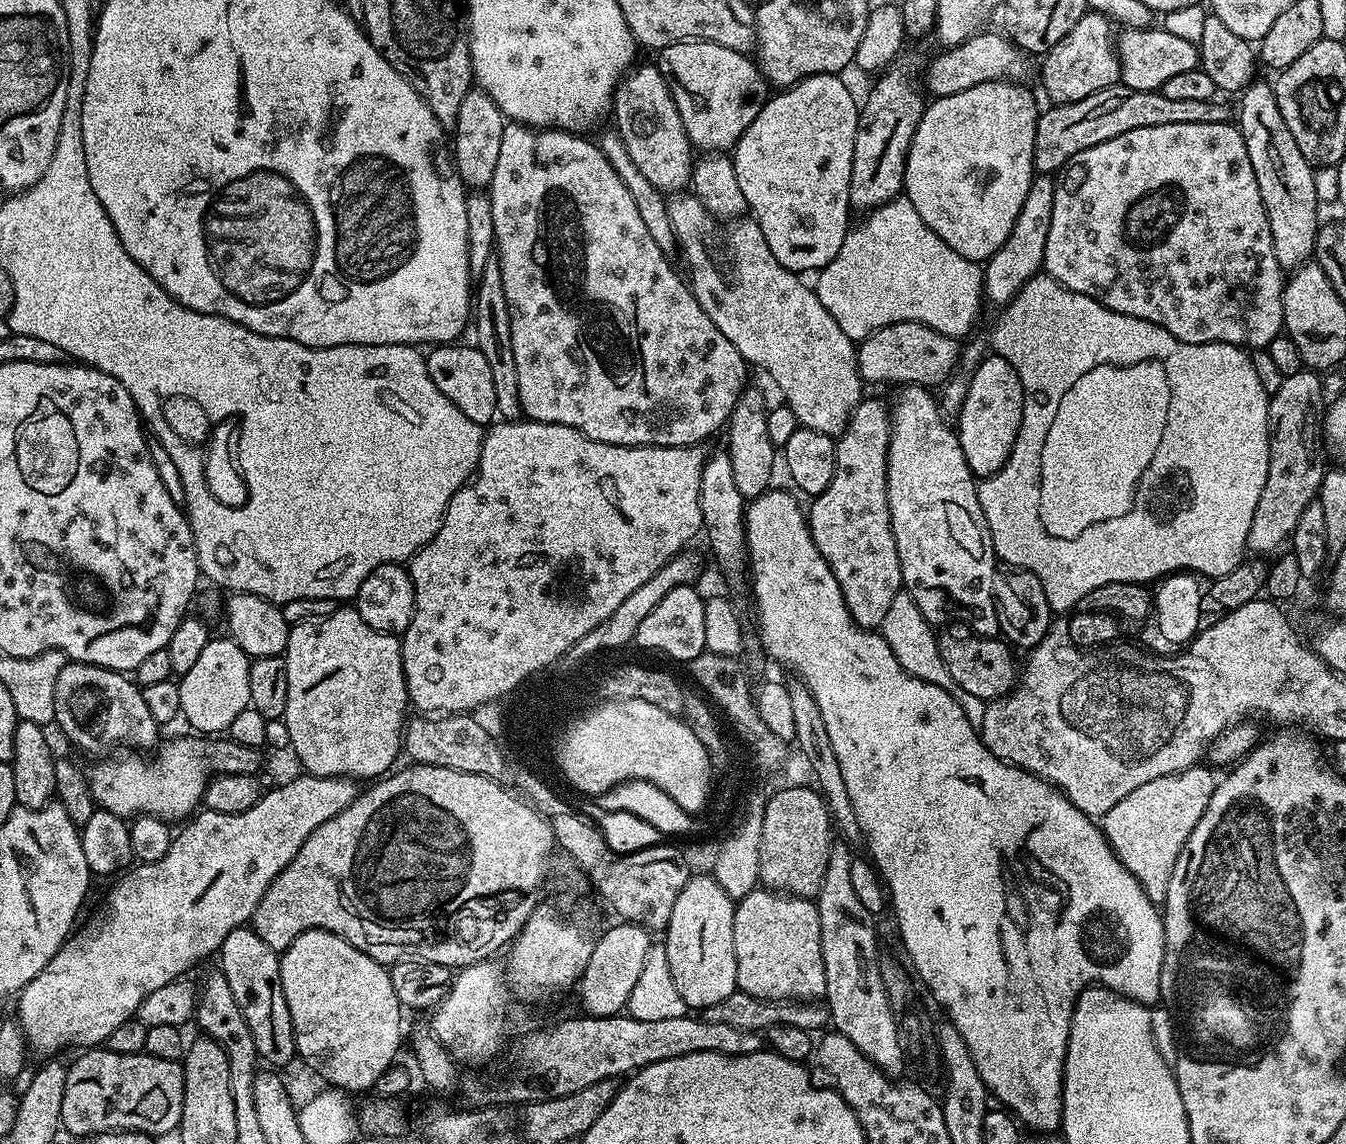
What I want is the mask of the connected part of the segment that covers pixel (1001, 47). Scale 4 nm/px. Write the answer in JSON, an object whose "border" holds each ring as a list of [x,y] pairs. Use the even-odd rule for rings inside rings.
{"border":[[[981,30],[966,42],[941,51],[939,53],[941,56],[933,58],[932,65],[924,76],[925,82],[928,83],[927,91],[929,93],[932,91],[933,97],[962,94],[962,90],[970,90],[970,86],[978,86],[991,80],[1020,82],[1025,79],[1023,76],[1028,72],[1029,57],[1017,48],[1007,35],[999,31],[998,33],[988,31]]]}

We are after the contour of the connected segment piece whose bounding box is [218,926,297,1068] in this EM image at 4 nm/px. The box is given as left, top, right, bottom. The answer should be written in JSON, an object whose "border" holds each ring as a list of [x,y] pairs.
{"border":[[[251,927],[236,928],[226,936],[220,951],[220,971],[234,993],[235,1001],[243,1010],[243,1017],[253,1035],[257,1057],[266,1060],[274,1068],[295,1061],[296,1036],[293,1034],[293,1020],[286,1006],[285,994],[281,986],[280,956],[267,946]]]}

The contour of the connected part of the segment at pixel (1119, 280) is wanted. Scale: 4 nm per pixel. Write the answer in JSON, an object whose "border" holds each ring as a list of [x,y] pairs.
{"border":[[[1178,122],[1174,126],[1146,126],[1142,130],[1126,130],[1126,134],[1118,134],[1118,138],[1110,138],[1110,142],[1098,142],[1098,146],[1090,146],[1090,150],[1082,150],[1074,154],[1055,177],[1054,210],[1050,213],[1050,234],[1046,234],[1046,254],[1043,271],[1052,276],[1062,286],[1074,290],[1078,294],[1086,294],[1086,298],[1094,298],[1102,306],[1114,310],[1118,314],[1126,314],[1134,318],[1142,318],[1146,322],[1154,322],[1162,326],[1174,338],[1191,344],[1233,344],[1235,348],[1245,350],[1264,350],[1274,338],[1281,335],[1284,327],[1284,285],[1285,273],[1278,266],[1278,258],[1274,258],[1274,242],[1270,238],[1270,222],[1266,218],[1266,210],[1262,206],[1262,194],[1258,194],[1258,178],[1254,178],[1254,166],[1250,166],[1250,154],[1246,154],[1246,142],[1242,138],[1239,127],[1235,123],[1225,122]]]}

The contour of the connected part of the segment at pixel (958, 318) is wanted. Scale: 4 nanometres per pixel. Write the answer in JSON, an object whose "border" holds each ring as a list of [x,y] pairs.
{"border":[[[906,195],[895,196],[882,207],[871,209],[865,216],[868,217],[857,228],[856,225],[849,227],[842,250],[838,250],[836,257],[825,268],[819,269],[815,277],[815,294],[822,306],[830,310],[830,318],[838,322],[842,334],[859,342],[865,340],[869,332],[877,332],[891,324],[918,322],[947,336],[960,338],[971,326],[972,316],[979,314],[984,295],[984,285],[979,279],[968,284],[970,261],[950,250],[950,246],[946,246],[946,242],[942,242],[942,238],[926,226],[926,222],[922,222],[922,214],[914,210]]]}

